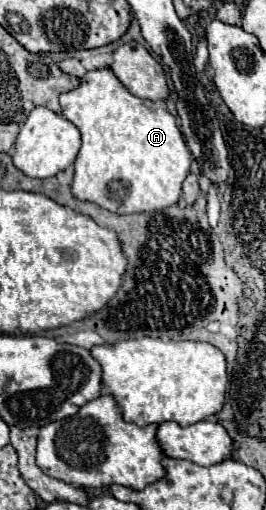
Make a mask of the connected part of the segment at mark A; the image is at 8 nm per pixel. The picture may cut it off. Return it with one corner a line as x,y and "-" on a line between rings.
110,69
88,71
74,91
60,97
62,115
80,129
80,151
74,161
72,195
80,201
90,201
116,215
160,211
178,203
182,195
182,181
190,173
192,155
182,139
174,115
160,103
134,97

